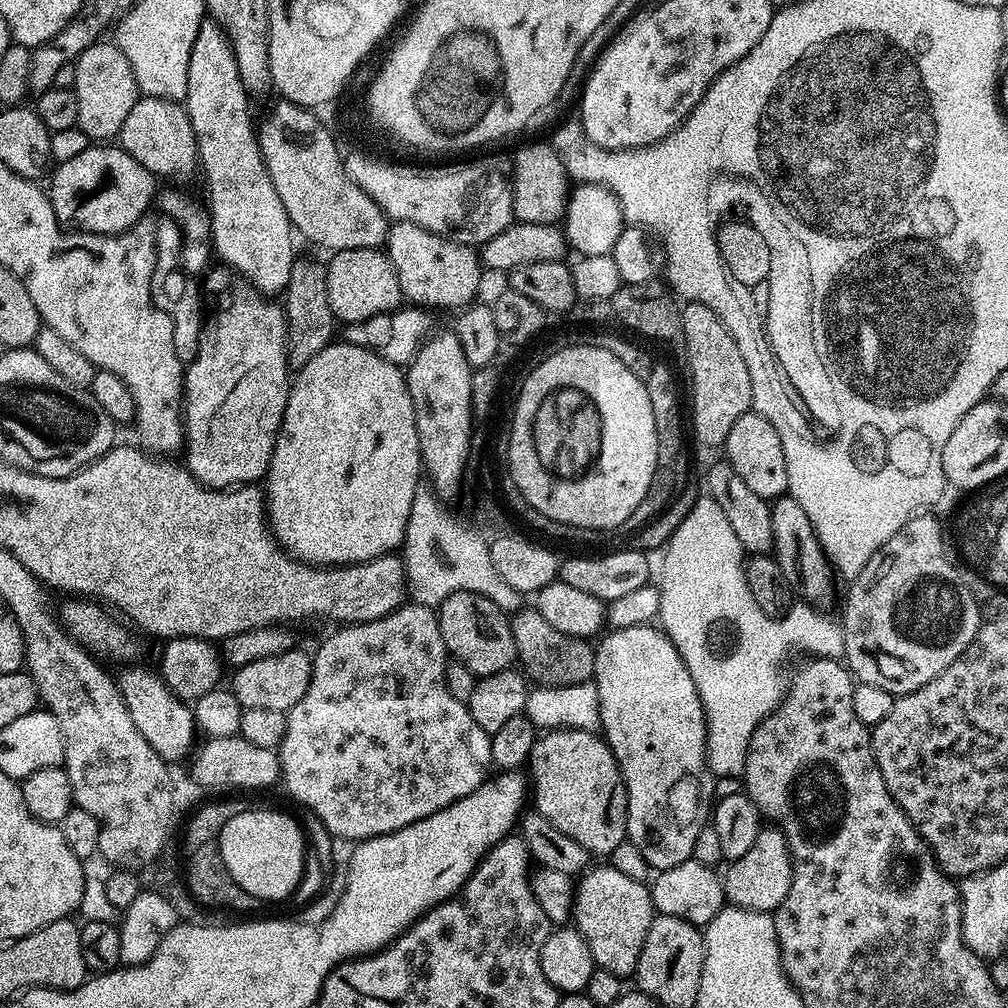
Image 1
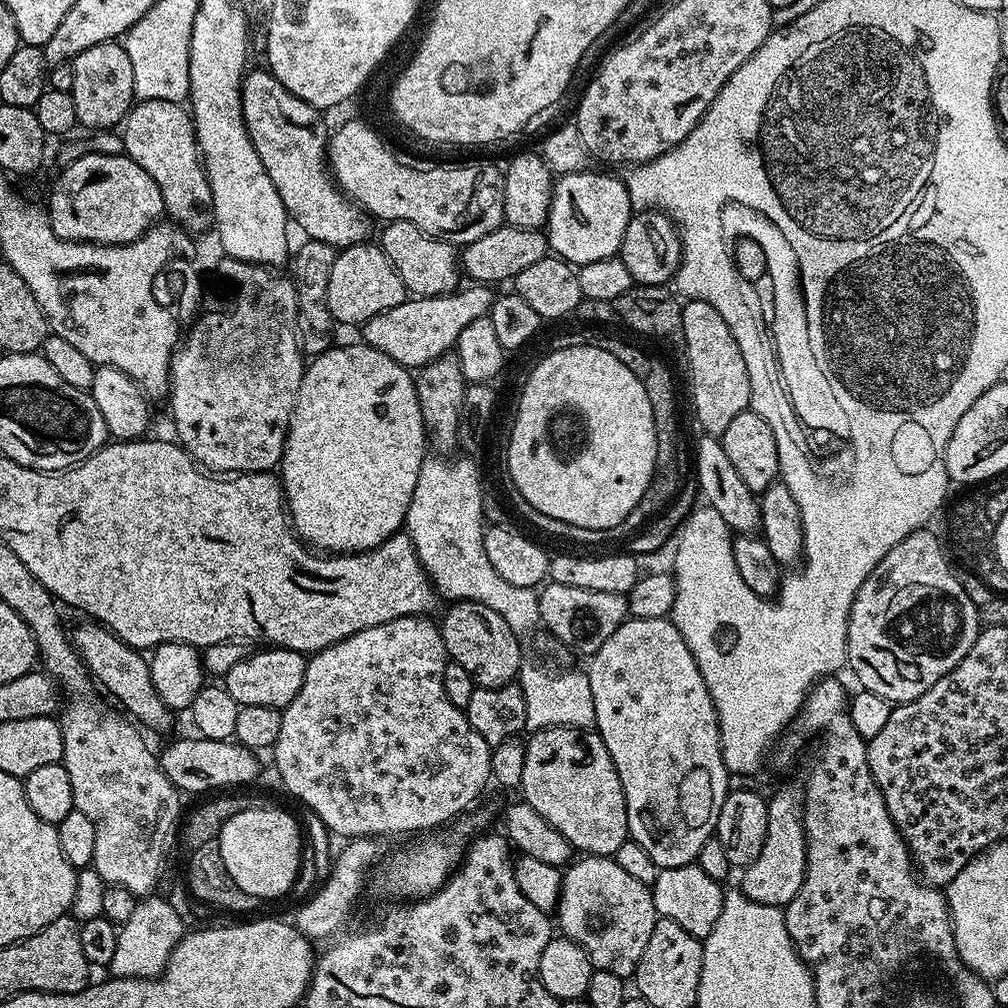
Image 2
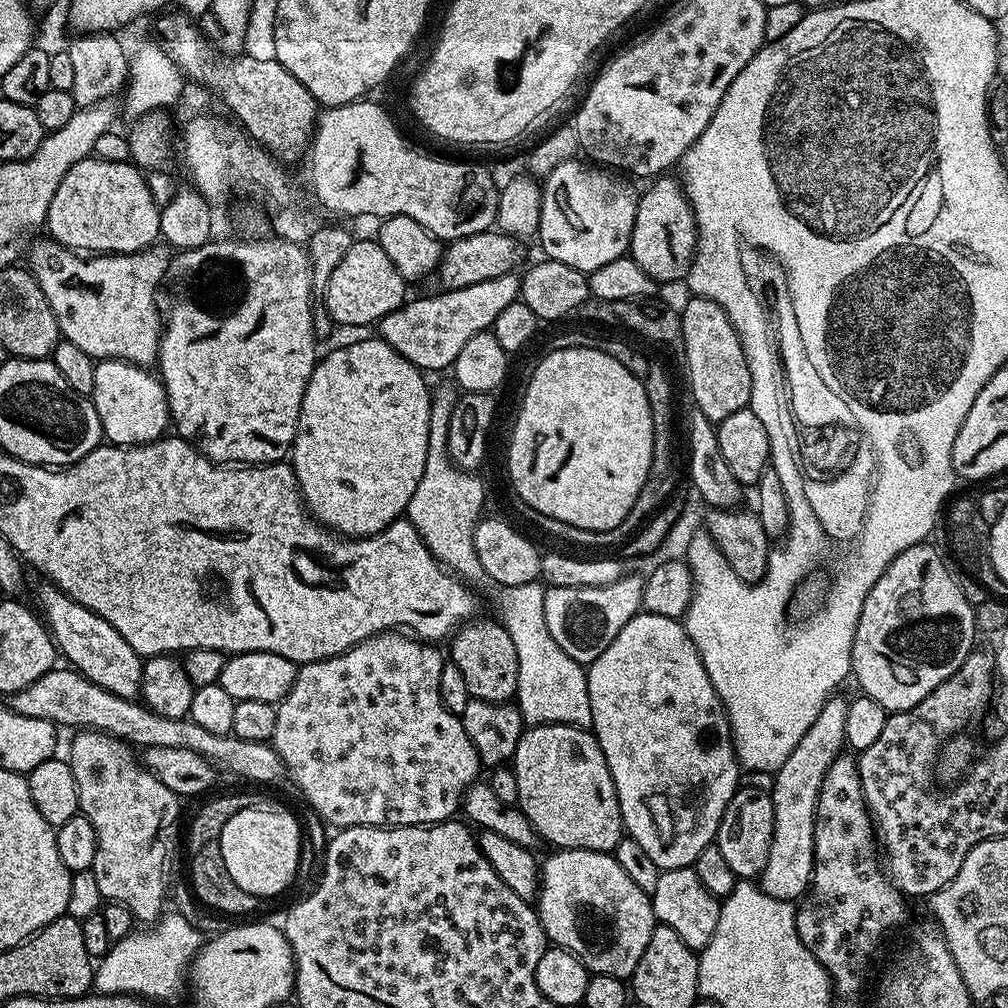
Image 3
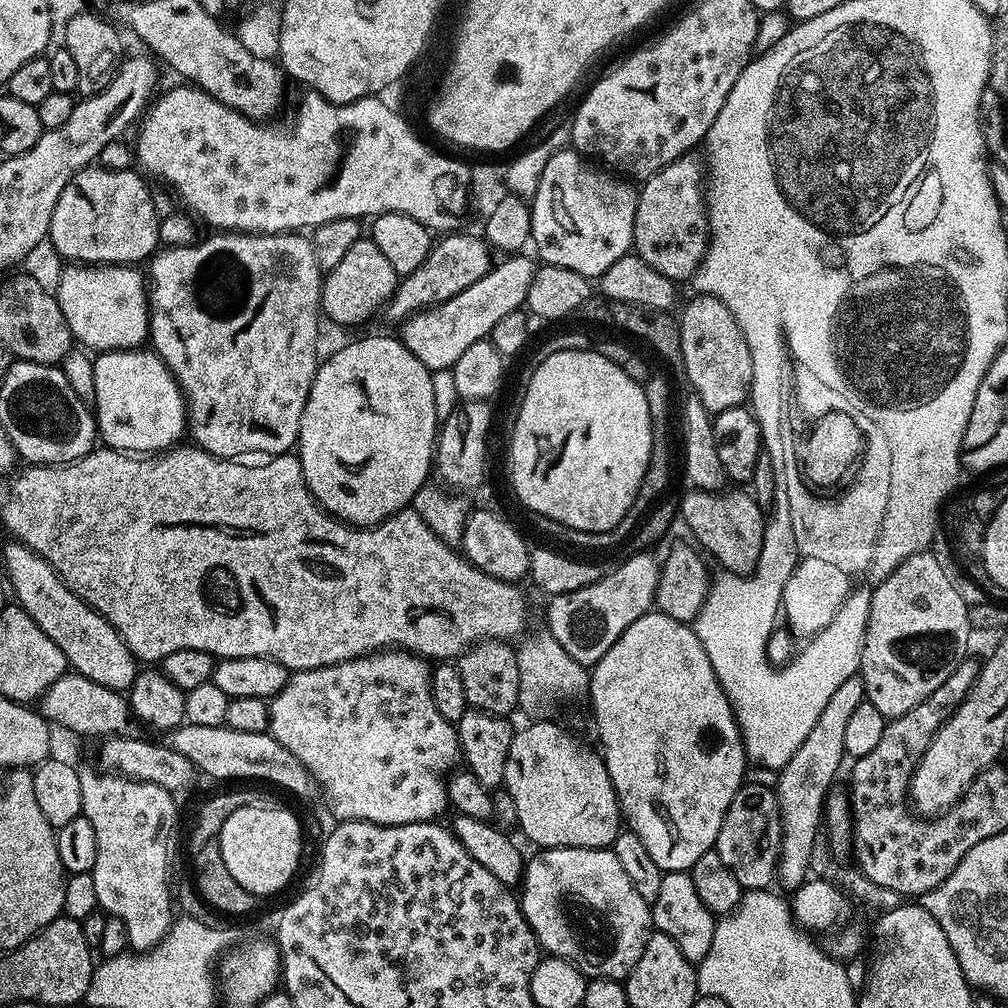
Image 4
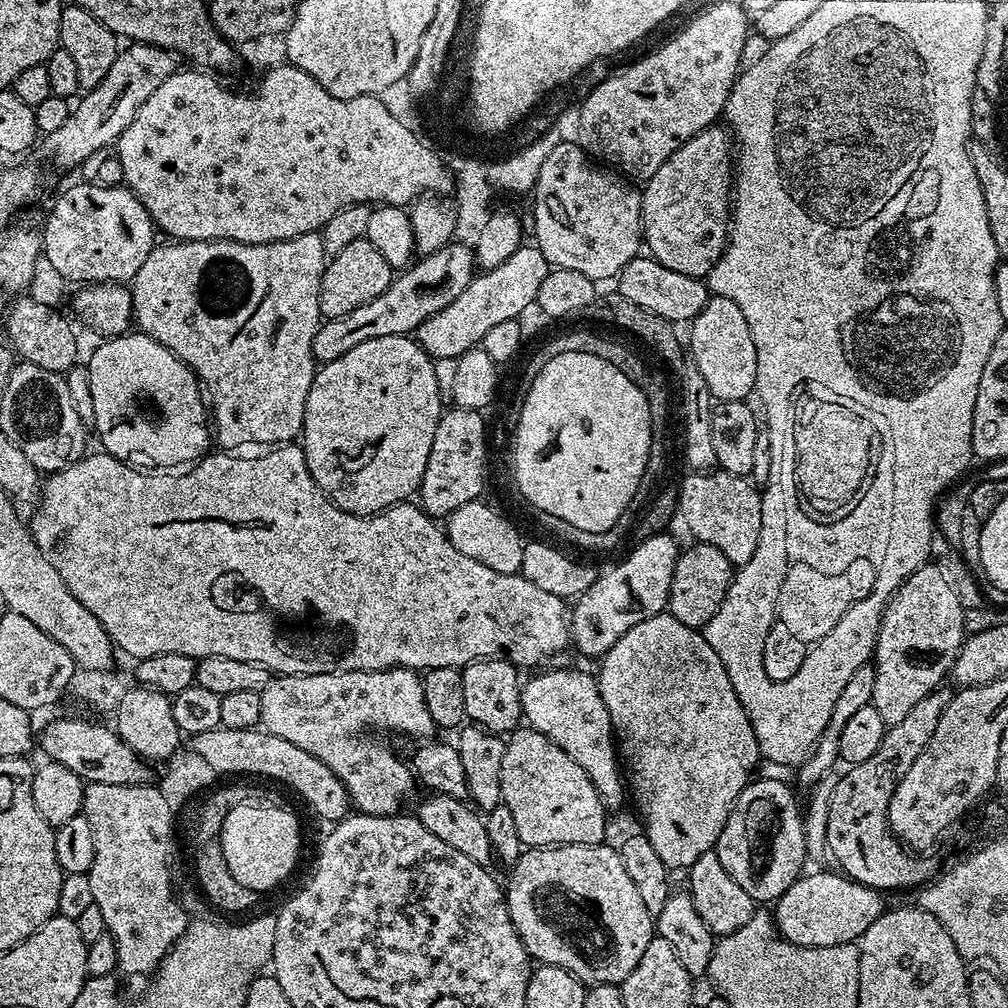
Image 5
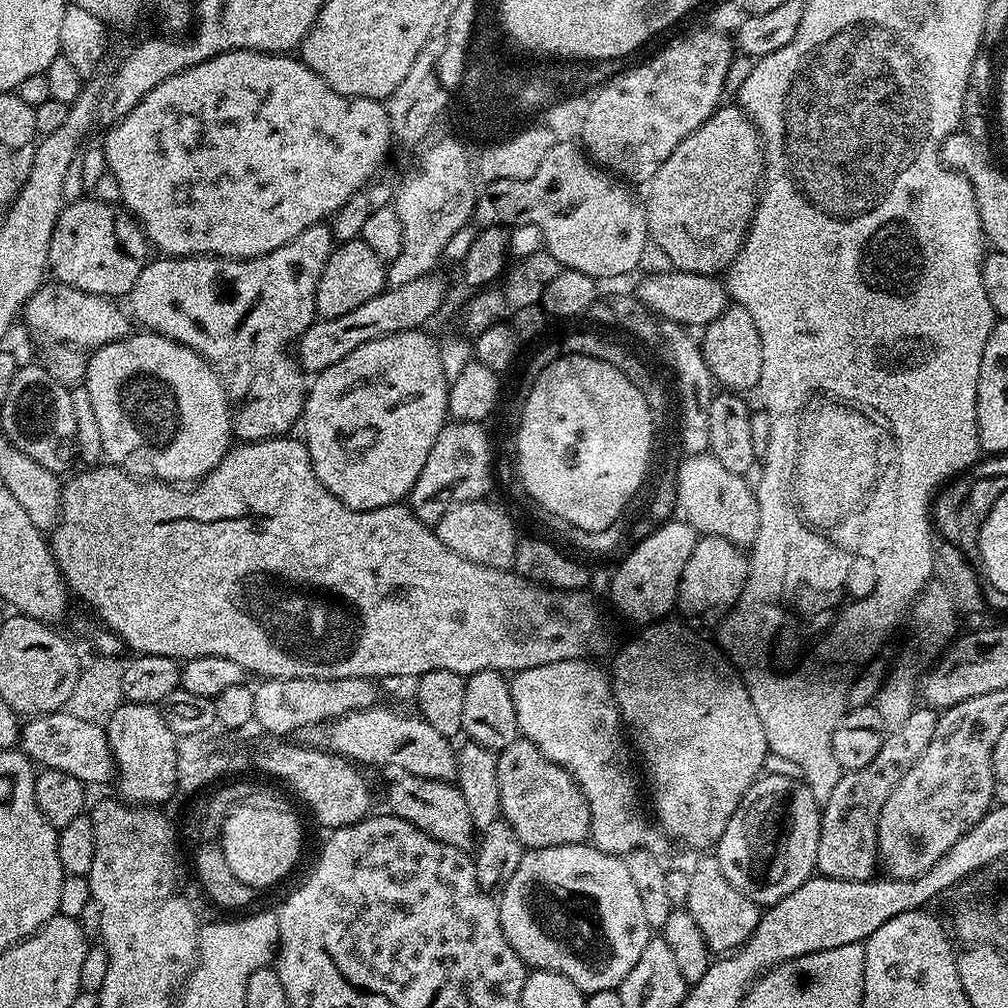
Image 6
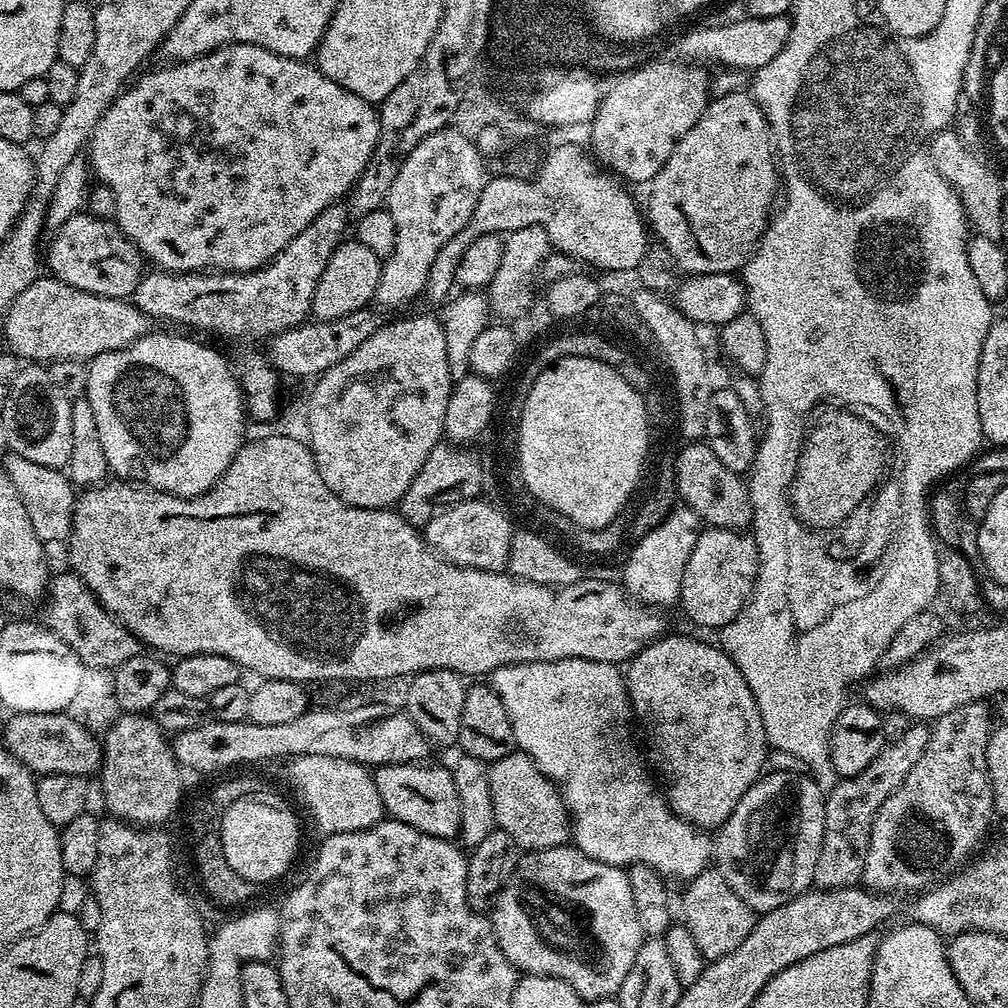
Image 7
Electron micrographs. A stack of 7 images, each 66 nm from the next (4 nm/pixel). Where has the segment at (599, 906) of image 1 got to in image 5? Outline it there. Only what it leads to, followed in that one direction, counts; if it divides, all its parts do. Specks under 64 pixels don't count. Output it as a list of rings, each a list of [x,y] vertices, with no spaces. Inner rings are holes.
[[[608,842],[598,844],[555,844],[549,848],[525,847],[506,880],[506,895],[514,930],[522,938],[533,961],[562,966],[585,986],[621,984],[638,966],[654,935],[654,918],[642,903],[638,889],[622,867],[622,858]]]

